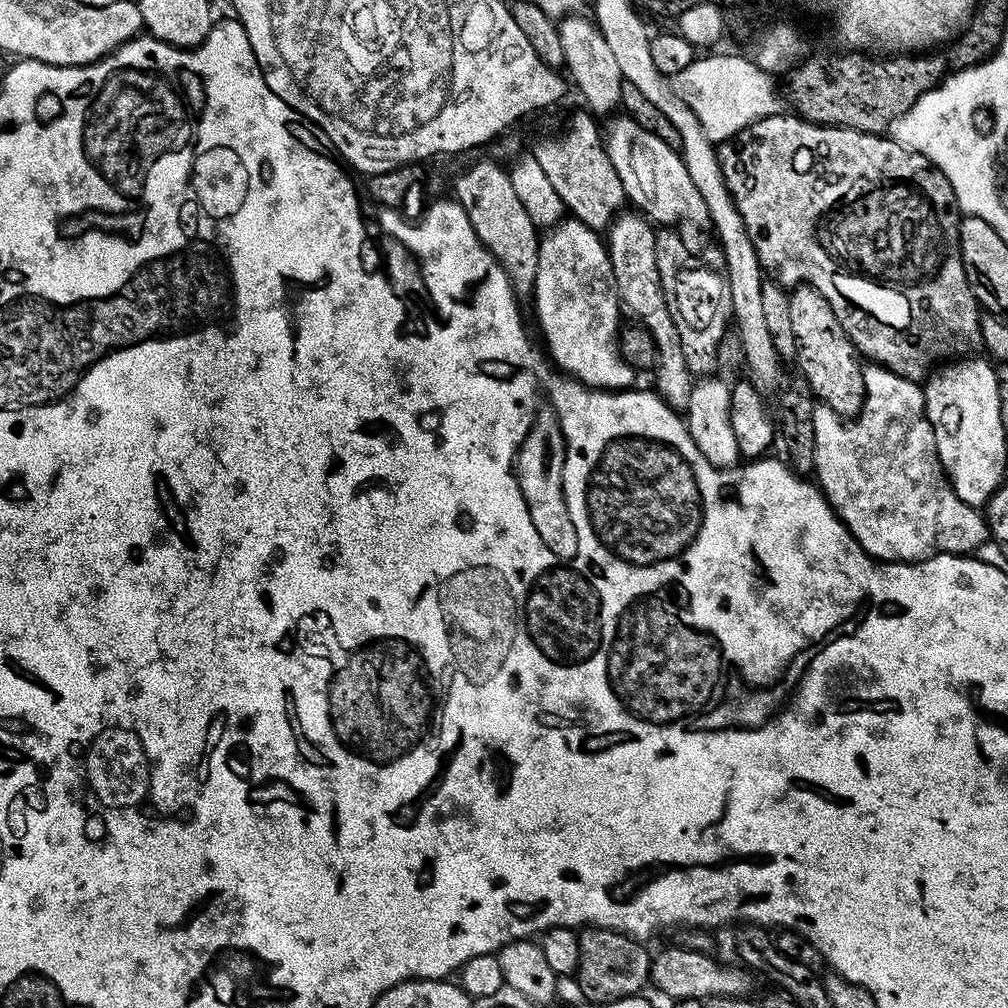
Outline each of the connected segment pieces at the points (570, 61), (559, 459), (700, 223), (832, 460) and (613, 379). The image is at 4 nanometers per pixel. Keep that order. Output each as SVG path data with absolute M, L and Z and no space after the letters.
M579 14L567 15L563 17L563 19L561 19L558 24L558 27L560 29L560 37L562 38L562 50L564 51L564 62L566 65L566 72L567 75L570 77L570 80L570 75L572 75L572 80L574 83L576 83L577 90L580 91L582 95L584 95L584 100L586 103L588 103L585 104L587 111L595 114L597 117L603 118L603 116L606 115L607 112L613 111L612 113L615 113L617 111L617 109L615 110L615 108L618 108L618 105L620 104L620 88L624 83L626 83L626 81L622 73L618 70L618 61L615 60L614 53L612 53L612 51L610 50L610 46L608 43L606 43L606 38L604 37L604 35L602 35L600 29L596 27L595 23L593 23L593 21L589 19L589 17L587 20L586 17L578 15Z
M537 411L526 438L516 450L514 471L526 502L526 510L534 522L534 530L538 530L538 538L546 542L546 550L550 550L550 554L554 554L561 562L567 562L578 554L578 530L574 526L572 508L564 493L564 435L555 411L547 411Z
M620 114L616 118L606 128L606 147L610 162L614 162L614 170L618 170L618 178L622 178L622 190L627 203L656 226L676 226L680 220L680 237L685 244L695 245L700 231L709 227L710 219L706 202L702 194L698 194L698 186L694 186L694 181L686 171L684 157L677 149L662 142L662 138L638 126L631 116Z
M875 362L863 365L864 369L864 404L860 407L860 415L855 418L840 416L830 406L817 403L816 409L812 411L814 422L814 456L816 458L816 471L814 473L815 483L818 485L824 497L828 499L828 505L839 520L850 530L850 534L862 546L867 556L885 564L917 564L920 560L929 560L931 556L941 556L943 552L953 554L972 554L982 545L989 543L990 533L987 519L977 509L972 508L962 498L958 498L956 491L944 472L942 462L938 458L938 446L934 438L934 426L926 414L926 402L924 401L924 389L915 380L907 380L898 374L894 374L889 368Z
M564 218L555 226L547 229L541 235L540 249L538 250L538 274L536 275L536 286L534 289L534 301L536 300L536 320L540 323L540 332L544 335L544 340L548 343L548 352L552 355L552 360L561 368L561 373L567 374L571 379L580 381L581 384L587 384L593 390L628 390L633 387L632 384L638 379L638 373L635 368L624 361L620 354L620 345L618 343L618 333L622 327L622 313L620 311L620 299L616 293L616 283L612 273L612 263L608 257L608 250L601 233L594 228L587 228L581 220L575 218Z

